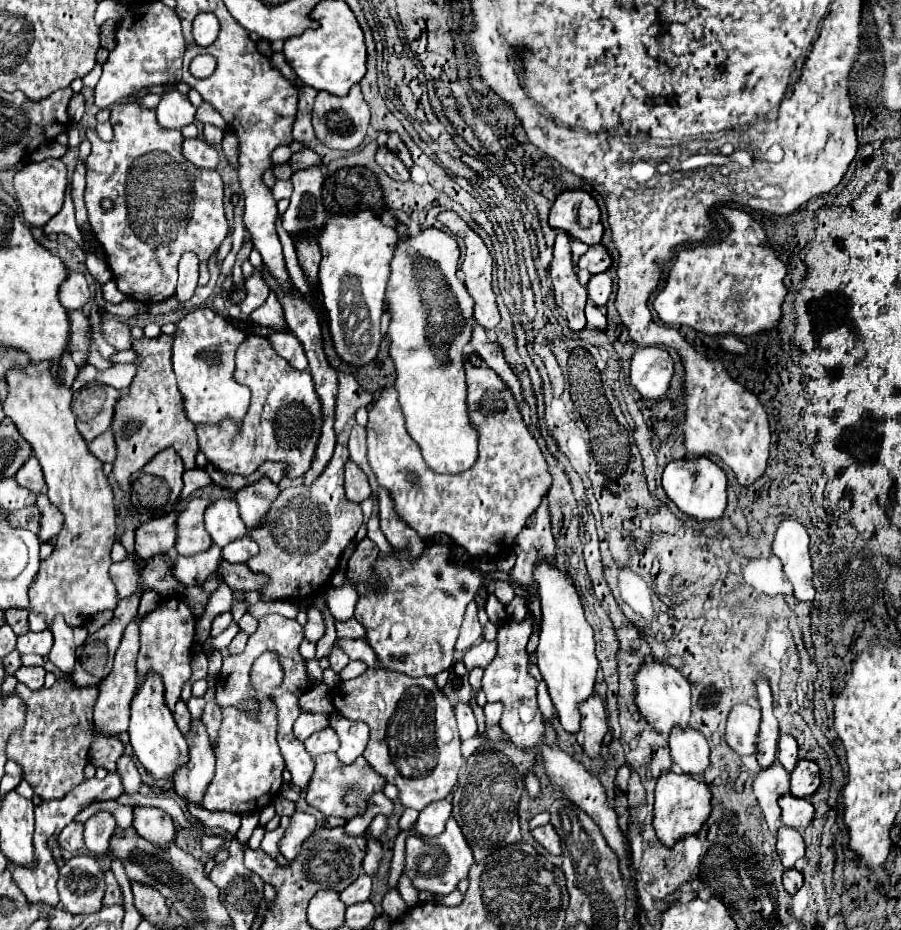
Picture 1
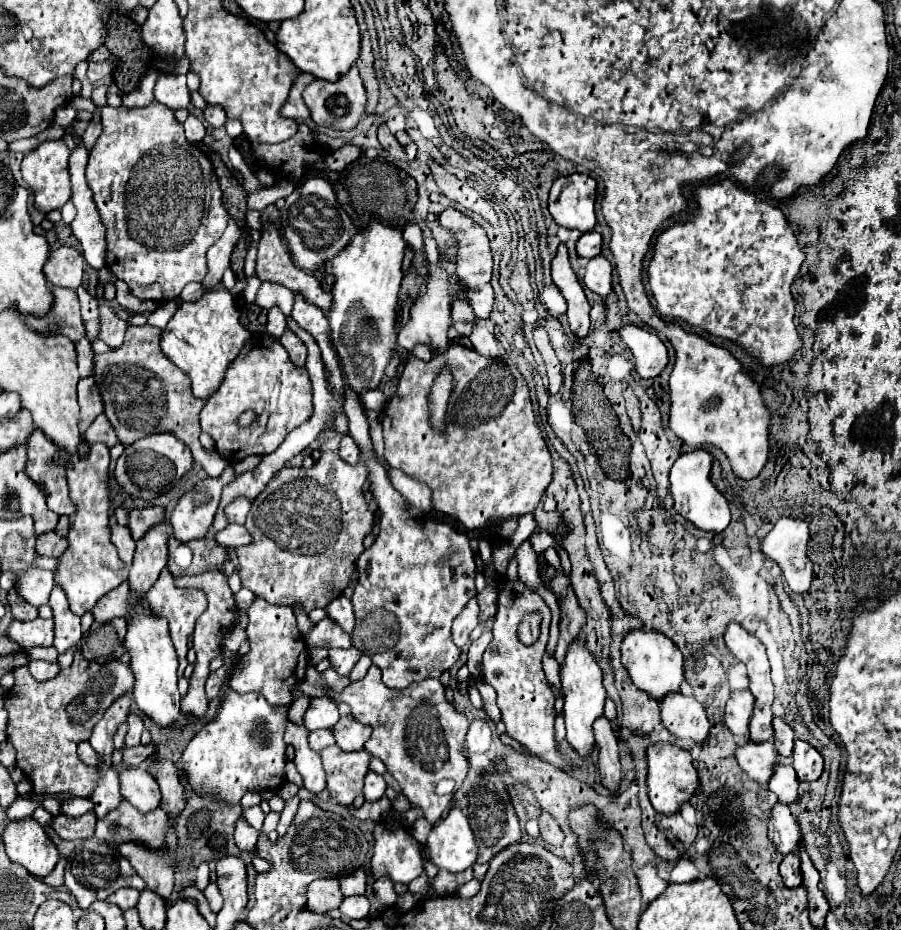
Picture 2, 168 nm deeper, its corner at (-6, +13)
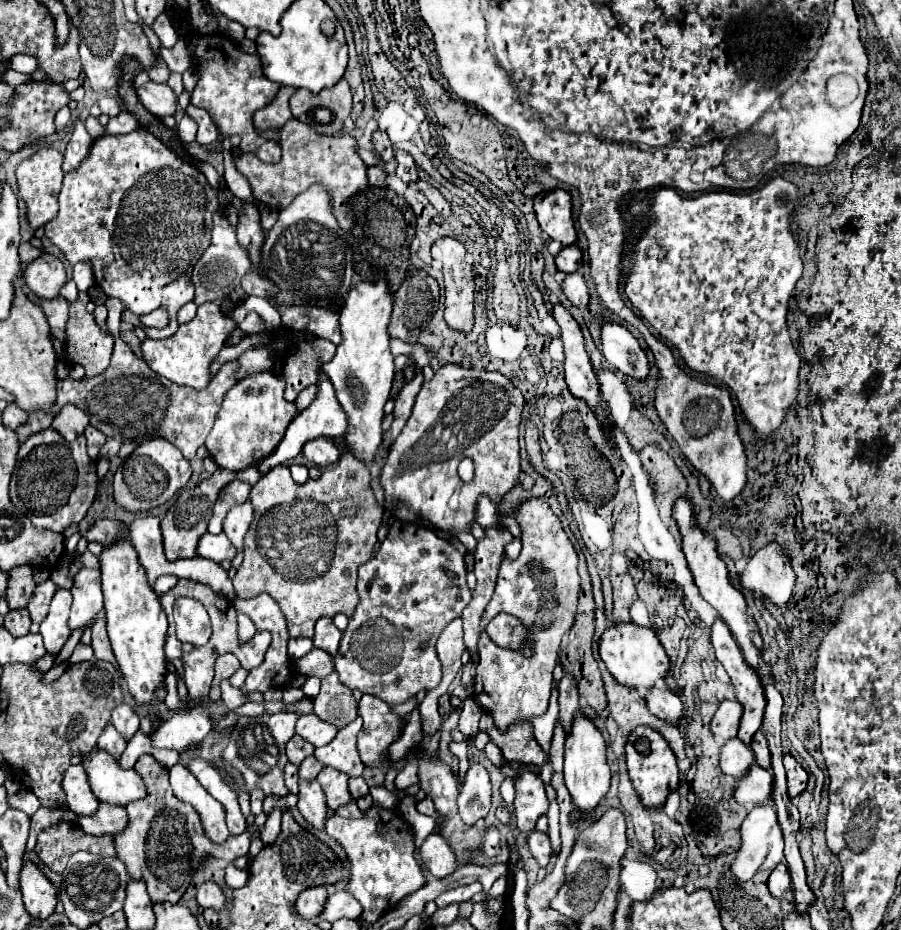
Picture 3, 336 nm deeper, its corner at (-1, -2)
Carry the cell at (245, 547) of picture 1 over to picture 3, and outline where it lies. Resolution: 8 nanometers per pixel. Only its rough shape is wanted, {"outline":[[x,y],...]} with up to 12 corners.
{"outline":[[204,533],[198,555],[210,561],[230,561],[236,547],[224,533]]}

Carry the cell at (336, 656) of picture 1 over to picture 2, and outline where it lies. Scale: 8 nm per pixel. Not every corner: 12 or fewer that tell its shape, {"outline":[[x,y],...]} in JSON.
{"outline":[[333,648],[331,668],[339,676],[349,676],[361,652],[355,648]]}

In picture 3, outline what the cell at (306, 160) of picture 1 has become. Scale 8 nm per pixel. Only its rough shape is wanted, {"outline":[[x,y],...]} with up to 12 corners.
{"outline":[[384,165],[368,167],[370,185],[384,187]]}

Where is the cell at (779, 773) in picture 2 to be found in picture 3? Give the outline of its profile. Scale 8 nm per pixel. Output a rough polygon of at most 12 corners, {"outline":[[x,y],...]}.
{"outline":[[760,765],[738,781],[734,797],[752,809],[770,803],[774,775]]}

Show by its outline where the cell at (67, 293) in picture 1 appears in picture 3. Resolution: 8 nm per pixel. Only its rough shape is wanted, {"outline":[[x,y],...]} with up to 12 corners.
{"outline":[[48,253],[24,269],[26,287],[56,299],[68,277],[64,263]]}

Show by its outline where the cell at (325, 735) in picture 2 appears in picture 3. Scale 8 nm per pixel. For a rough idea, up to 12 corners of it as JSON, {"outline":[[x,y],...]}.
{"outline":[[314,755],[302,761],[298,775],[316,779],[322,769]]}

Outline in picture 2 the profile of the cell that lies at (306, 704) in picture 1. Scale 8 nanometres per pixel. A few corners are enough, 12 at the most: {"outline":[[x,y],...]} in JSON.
{"outline":[[309,698],[293,700],[289,720],[303,725]]}

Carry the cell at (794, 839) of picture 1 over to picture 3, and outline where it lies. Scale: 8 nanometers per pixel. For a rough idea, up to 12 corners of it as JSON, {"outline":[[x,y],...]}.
{"outline":[[772,805],[754,807],[742,823],[732,863],[738,881],[774,869],[784,837]]}

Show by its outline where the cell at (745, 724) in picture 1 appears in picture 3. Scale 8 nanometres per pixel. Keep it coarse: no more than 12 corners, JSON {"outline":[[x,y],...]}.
{"outline":[[722,701],[710,723],[718,745],[736,737],[742,707]]}

